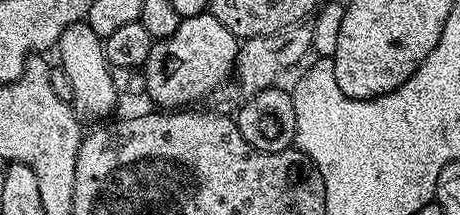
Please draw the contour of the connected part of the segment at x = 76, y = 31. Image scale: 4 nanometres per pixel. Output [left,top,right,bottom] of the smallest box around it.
[56,21,118,125]

